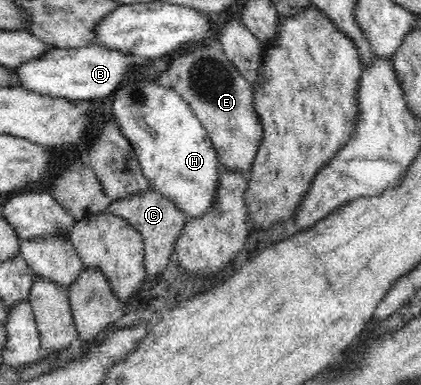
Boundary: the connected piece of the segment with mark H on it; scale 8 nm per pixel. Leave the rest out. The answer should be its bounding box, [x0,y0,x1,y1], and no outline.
[112,79,223,217]

